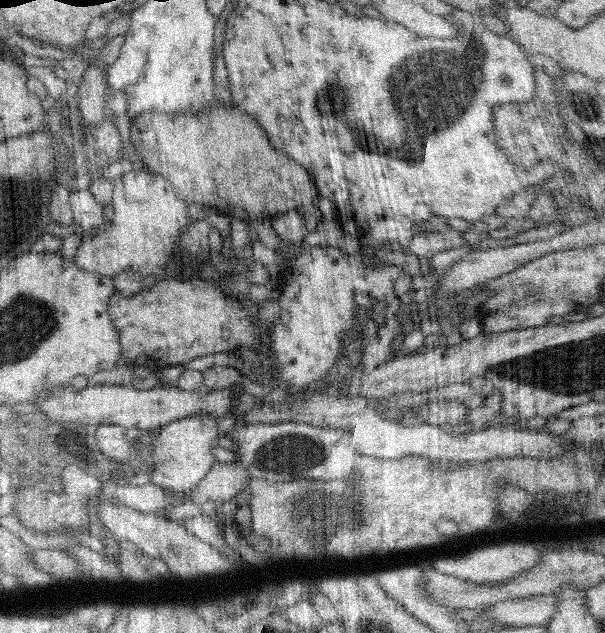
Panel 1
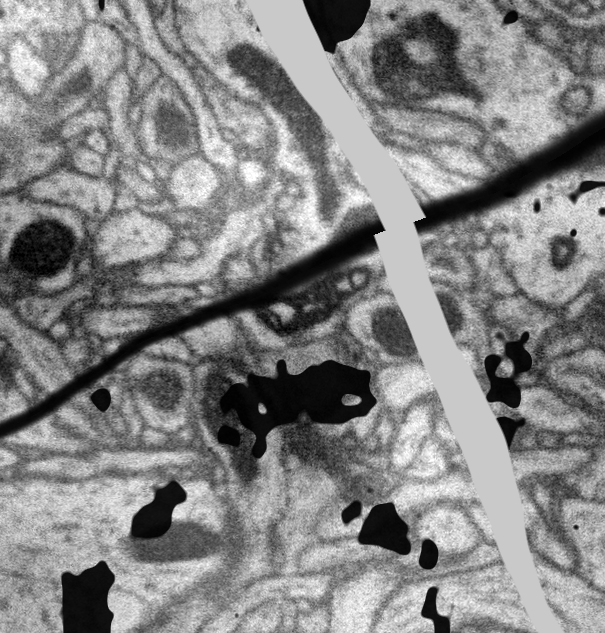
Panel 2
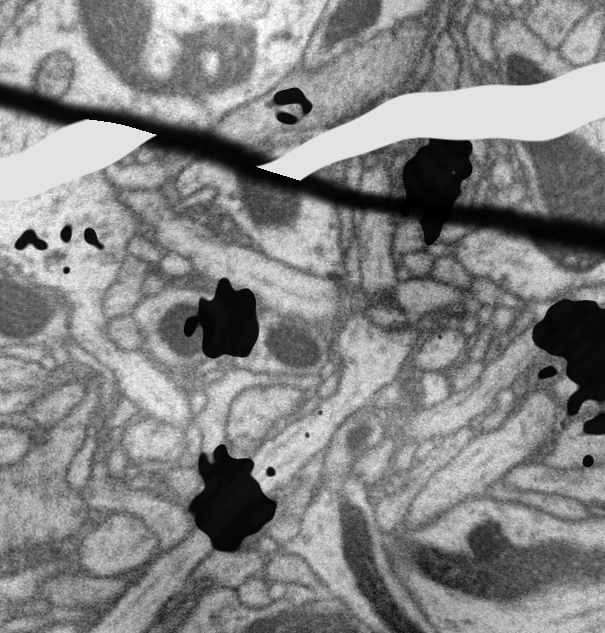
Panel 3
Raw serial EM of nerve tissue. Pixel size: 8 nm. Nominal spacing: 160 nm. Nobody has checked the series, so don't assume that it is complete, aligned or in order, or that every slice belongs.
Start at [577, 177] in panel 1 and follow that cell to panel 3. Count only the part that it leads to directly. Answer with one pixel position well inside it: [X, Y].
[54, 75]

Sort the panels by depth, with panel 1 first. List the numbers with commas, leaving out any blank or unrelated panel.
1, 3, 2

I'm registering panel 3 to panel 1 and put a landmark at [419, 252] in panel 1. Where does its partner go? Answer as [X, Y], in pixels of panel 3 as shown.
[182, 167]

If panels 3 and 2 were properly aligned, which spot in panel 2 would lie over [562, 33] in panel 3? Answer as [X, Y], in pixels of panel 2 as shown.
[33, 38]

